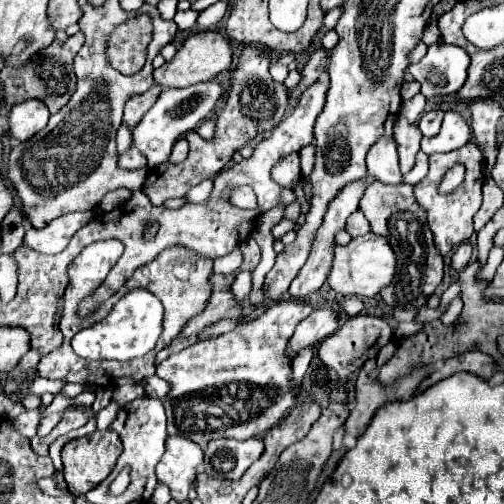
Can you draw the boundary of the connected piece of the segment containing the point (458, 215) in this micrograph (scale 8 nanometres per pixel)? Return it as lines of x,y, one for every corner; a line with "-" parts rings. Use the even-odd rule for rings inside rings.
471,141
465,143
461,149
455,149
451,153
435,153
429,157
429,173
421,183
415,185
415,199
427,211
427,223
435,235
435,247
441,255
459,247
461,243
465,243
473,235
473,215
481,207
483,181
485,181
485,175
481,171
481,149
-
459,161
465,161
465,167
467,167
463,185
457,191
453,191
451,195
439,195
437,187
439,187
445,171

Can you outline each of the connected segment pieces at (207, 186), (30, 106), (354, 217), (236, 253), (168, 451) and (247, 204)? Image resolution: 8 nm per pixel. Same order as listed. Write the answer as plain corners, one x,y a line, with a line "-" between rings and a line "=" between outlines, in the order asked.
205,179
187,193
187,201
191,201
191,203
205,203
205,201
209,201
211,191
213,191
213,180
=
27,99
9,111
9,133
17,141
27,141
39,133
49,121
49,109
41,99
=
357,209
353,211
349,217
347,217
347,231
351,237
357,237
357,235
365,235
371,231
371,225
369,221
365,219
365,215
=
239,247
233,249
229,255
217,257
217,259
213,261
213,269
215,269
217,273
235,273
239,265
241,265
241,249
239,249
=
167,437
165,453
157,463
157,481
171,489
175,501
187,501
187,491
197,475
197,465
203,461
203,451
197,443
185,437
=
249,185
237,187
229,201
235,207
241,207
241,209
257,209
257,197
255,197
255,193
253,193
253,189

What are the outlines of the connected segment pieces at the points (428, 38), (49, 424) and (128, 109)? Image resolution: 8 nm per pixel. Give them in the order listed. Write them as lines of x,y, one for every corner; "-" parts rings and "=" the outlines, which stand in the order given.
431,19
423,31
423,39
421,39
425,45
433,45
439,41
439,29
437,29
437,19
=
63,412
51,413
44,416
39,425
39,431
37,431
37,435
43,437
48,435
52,429
59,423
59,421
63,417
=
153,85
149,91
141,93
141,95
133,95
129,97
129,101
125,103
125,115
123,115
123,121
133,129
141,119
143,115
151,109
151,105
157,101
159,93
161,93
161,85

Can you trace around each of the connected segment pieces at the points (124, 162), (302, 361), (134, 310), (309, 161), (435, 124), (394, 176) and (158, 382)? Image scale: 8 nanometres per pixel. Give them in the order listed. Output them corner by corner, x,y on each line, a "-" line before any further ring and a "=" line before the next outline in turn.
131,145
129,151
119,157
119,165
121,165
123,169
141,169
141,167
147,165
147,157
145,157
139,149
135,149
135,147
=
313,347
303,349
303,351
297,353
297,357
295,357
295,361
293,361
293,383
295,383
295,385
301,385
303,375
305,375
305,371
307,371
311,359
313,359
313,353
315,353
=
133,289
113,305
111,313
105,319
93,323
87,329
81,329
73,337
73,341
71,341
73,351
85,359
133,359
133,357
141,357
155,347
155,343
161,335
161,317
163,317
161,301
147,289
=
307,145
305,149
301,149
299,157
301,157
301,173
303,177
309,177
313,169
313,161
315,161
315,145
=
433,109
429,113
423,113
423,117
419,119
417,127
419,131
425,135
425,137
435,137
435,133
439,131
441,127
441,121
443,121
443,111
441,109
=
381,137
377,145
373,145
367,153
367,171
381,183
399,185
401,171
397,161
397,145
393,137
=
156,374
146,378
143,382
145,394
159,399
165,399
171,385
159,378

